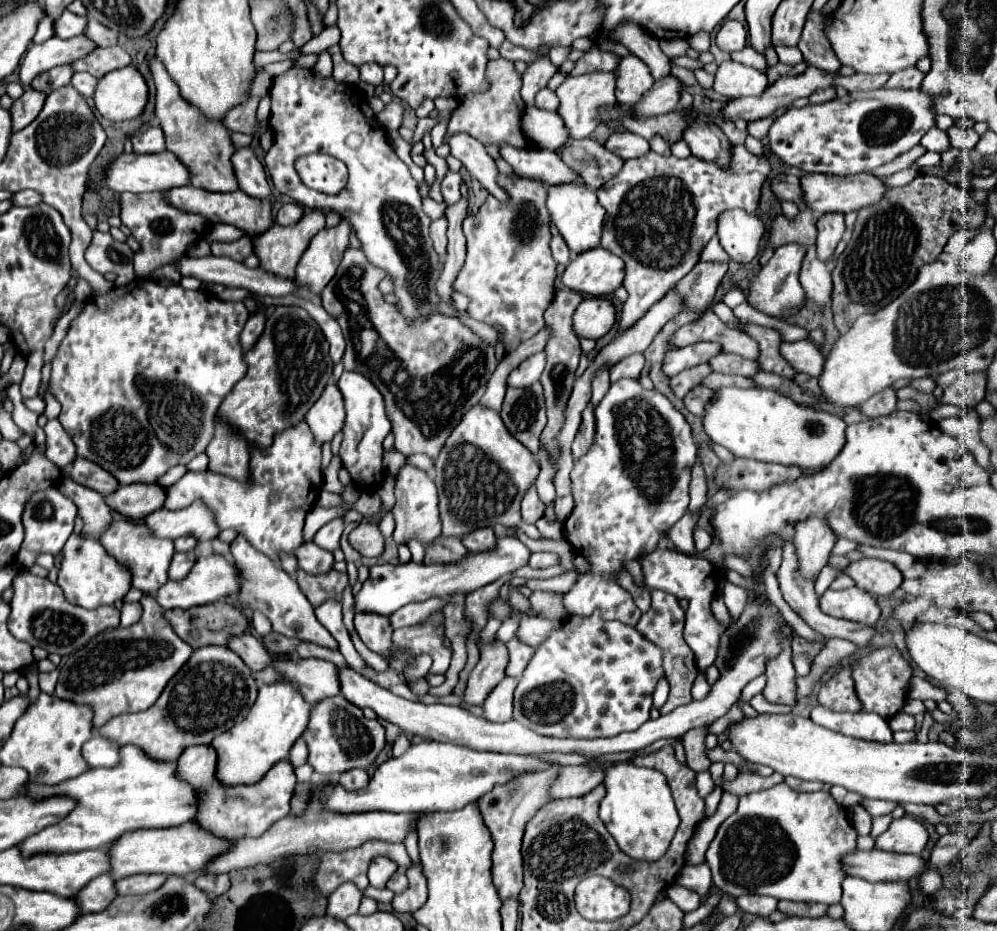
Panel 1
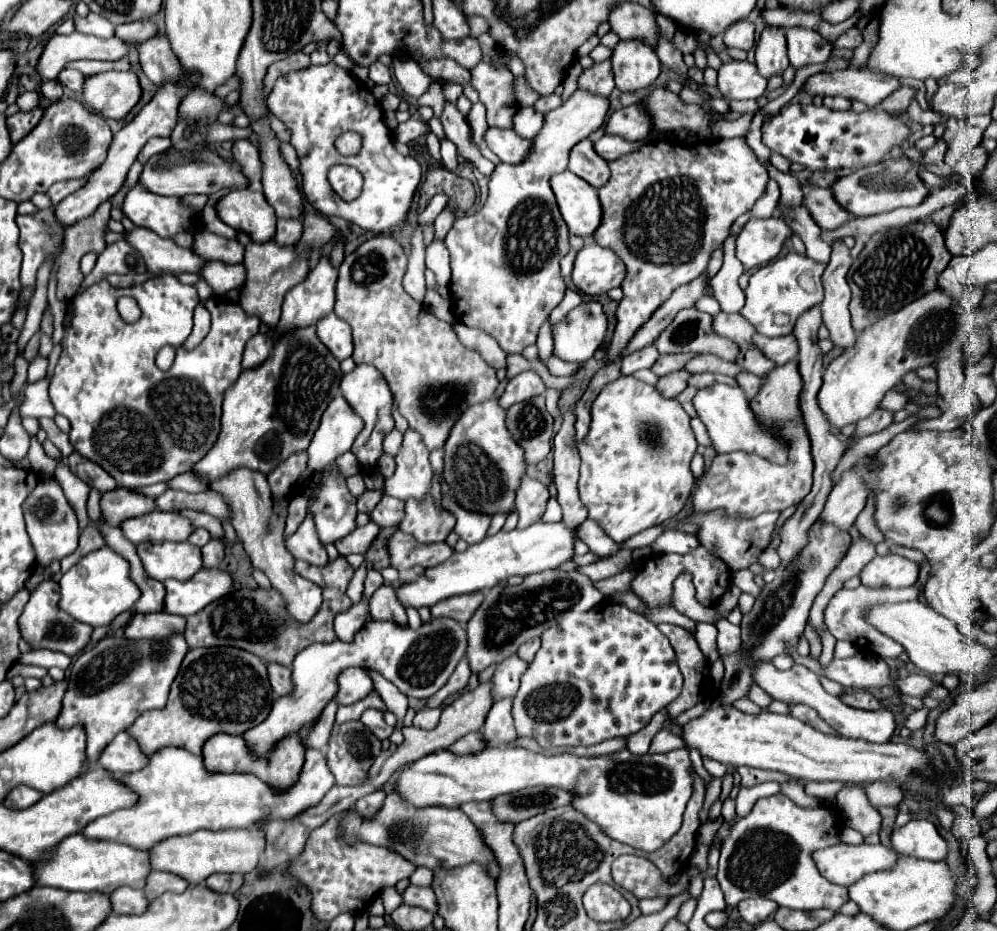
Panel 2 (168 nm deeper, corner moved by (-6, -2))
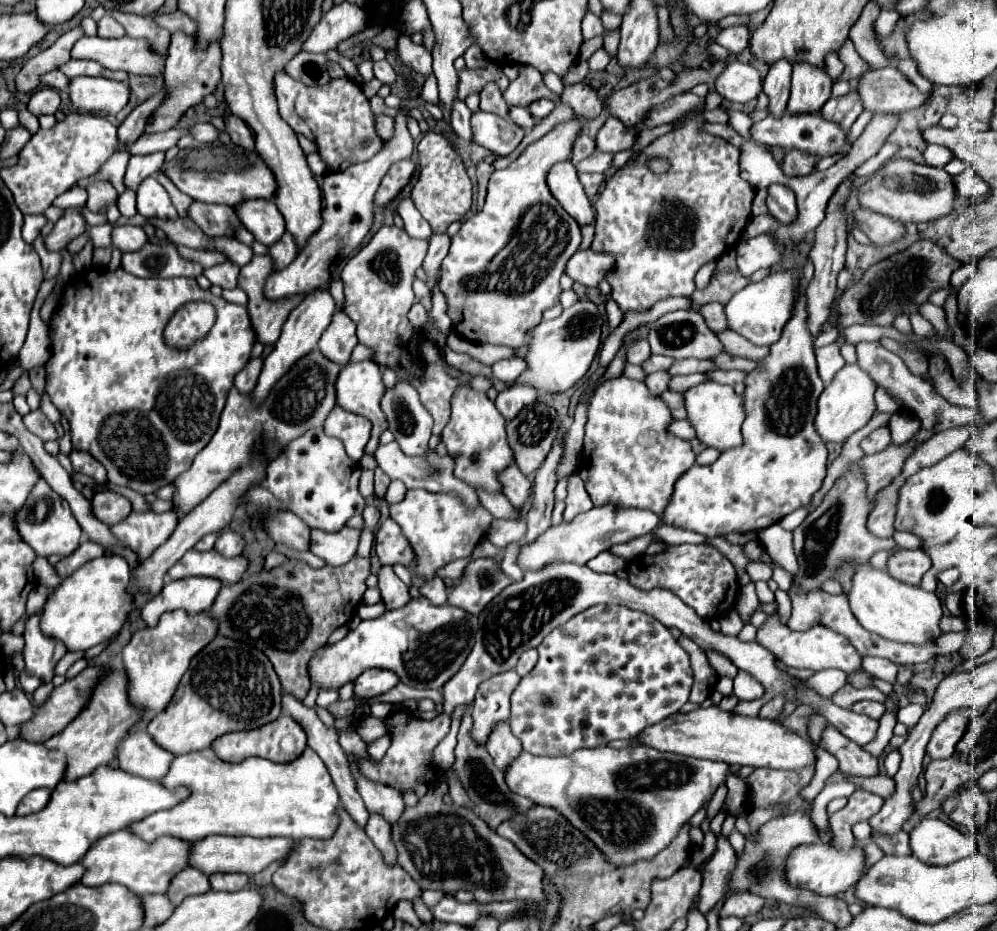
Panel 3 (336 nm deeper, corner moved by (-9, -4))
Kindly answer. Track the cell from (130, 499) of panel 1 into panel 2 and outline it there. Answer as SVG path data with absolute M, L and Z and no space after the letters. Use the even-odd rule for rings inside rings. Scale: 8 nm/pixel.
M115 488L101 494L101 516L111 526L121 526L127 518L149 514L155 510L155 500L135 494L127 488Z

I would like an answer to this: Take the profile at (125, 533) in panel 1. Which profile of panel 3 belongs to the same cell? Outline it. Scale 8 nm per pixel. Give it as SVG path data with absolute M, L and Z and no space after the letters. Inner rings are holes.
M192 548L168 570L168 576L172 580L186 578L186 576L210 576L210 578L218 578L222 582L234 584L244 576L246 566L248 566L248 560L244 556L224 558L216 554L216 550L198 552Z

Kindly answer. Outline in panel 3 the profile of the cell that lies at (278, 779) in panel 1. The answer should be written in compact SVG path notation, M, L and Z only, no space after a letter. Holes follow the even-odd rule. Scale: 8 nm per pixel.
M280 716L276 722L270 722L268 726L262 726L262 728L256 728L256 730L224 734L224 736L216 738L210 748L218 754L220 760L232 762L232 764L244 762L250 756L268 758L270 762L276 762L276 764L288 764L288 762L302 756L302 750L306 748L306 738L304 738L304 730L300 730L300 726L292 718Z

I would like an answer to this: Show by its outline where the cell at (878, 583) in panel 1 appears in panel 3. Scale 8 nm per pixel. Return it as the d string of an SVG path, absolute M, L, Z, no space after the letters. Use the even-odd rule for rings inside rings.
M916 548L916 550L896 550L888 558L886 570L892 578L904 584L918 586L922 576L930 570L930 566L932 566L930 556L922 548Z

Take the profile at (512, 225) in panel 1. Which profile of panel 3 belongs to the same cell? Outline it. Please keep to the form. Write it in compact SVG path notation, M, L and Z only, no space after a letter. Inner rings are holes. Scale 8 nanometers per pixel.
M570 118L560 122L540 140L526 146L526 150L504 170L496 170L488 182L488 196L482 212L462 222L462 228L452 236L452 246L448 256L442 262L442 280L440 290L448 300L448 314L452 318L454 332L464 336L470 342L488 342L502 344L510 348L522 348L530 342L530 330L542 322L544 310L560 302L560 276L564 274L566 262L580 246L580 226L568 216L566 210L558 204L546 184L546 176L556 162L570 160L572 144L582 130L582 118ZM538 204L536 214L526 218L526 212Z

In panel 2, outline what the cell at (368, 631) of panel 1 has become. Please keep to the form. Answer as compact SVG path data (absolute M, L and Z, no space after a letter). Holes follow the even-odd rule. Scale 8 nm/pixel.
M385 582L381 588L375 590L369 606L371 606L371 618L373 620L391 620L391 622L397 622L397 624L407 622L405 608L397 600L395 586L389 584L389 582Z

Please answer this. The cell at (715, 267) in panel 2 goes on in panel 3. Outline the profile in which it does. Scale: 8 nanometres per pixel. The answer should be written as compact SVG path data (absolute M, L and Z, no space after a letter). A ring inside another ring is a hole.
M708 262L706 266L702 266L702 268L698 270L698 274L696 274L696 288L708 286L708 282L710 282L714 270L716 270L716 262Z

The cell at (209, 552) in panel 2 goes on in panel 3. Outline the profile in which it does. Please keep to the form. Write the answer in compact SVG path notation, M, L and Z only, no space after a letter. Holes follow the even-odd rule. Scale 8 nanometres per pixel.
M230 530L222 532L222 534L218 536L216 544L214 544L214 550L220 552L222 556L226 556L226 558L240 556L240 554L242 554L242 548L244 548L244 540L242 540L242 536L236 534L236 532L230 532Z

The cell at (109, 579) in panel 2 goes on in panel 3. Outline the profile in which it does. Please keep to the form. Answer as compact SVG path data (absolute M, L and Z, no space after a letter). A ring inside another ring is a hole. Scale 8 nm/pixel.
M100 556L80 566L80 570L62 580L48 596L42 608L40 628L46 636L62 640L68 650L88 650L118 634L132 610L130 570L126 560L120 556Z

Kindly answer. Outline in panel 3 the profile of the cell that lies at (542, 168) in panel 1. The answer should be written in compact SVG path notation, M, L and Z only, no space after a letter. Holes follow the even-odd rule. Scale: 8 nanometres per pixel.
M488 112L472 114L474 140L496 156L512 154L524 138L524 130L510 118L496 118Z

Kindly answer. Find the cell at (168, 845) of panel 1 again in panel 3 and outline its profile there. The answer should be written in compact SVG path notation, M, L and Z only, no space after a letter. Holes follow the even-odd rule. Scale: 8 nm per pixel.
M206 836L198 842L192 842L188 854L188 866L198 868L206 876L216 872L242 872L258 874L268 864L282 860L292 850L294 840L290 838L252 838L252 836Z

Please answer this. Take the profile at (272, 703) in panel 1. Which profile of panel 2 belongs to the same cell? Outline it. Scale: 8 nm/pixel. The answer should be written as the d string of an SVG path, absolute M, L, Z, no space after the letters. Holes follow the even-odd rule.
M431 618L417 630L391 622L371 620L361 628L361 632L355 634L351 642L343 642L337 638L333 640L333 644L311 644L309 648L301 650L293 662L293 694L277 698L273 702L269 718L257 728L245 732L243 738L247 740L251 750L267 754L277 744L277 740L281 740L289 732L299 732L301 726L323 712L327 702L333 700L337 694L337 676L349 666L363 666L367 670L379 672L405 696L429 698L447 684L465 650L465 626L453 618Z

